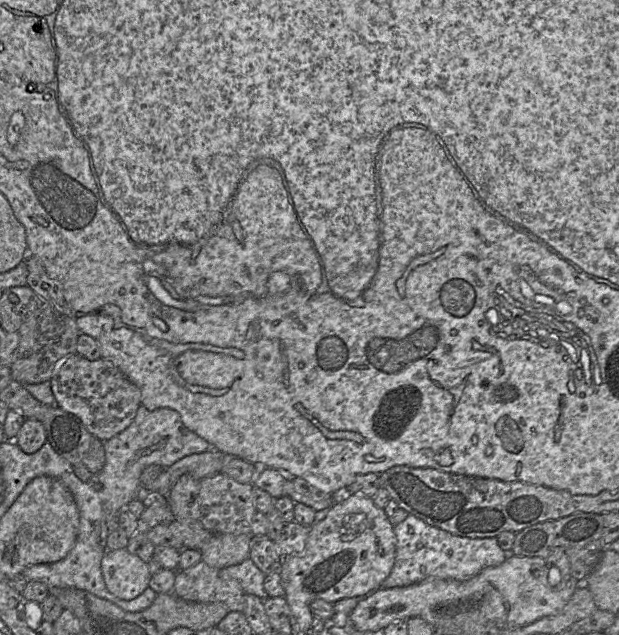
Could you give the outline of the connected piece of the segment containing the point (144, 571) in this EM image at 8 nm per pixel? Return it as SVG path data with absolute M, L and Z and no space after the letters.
M125 549L107 550L101 570L107 589L117 598L133 600L142 594L151 579L148 563Z

